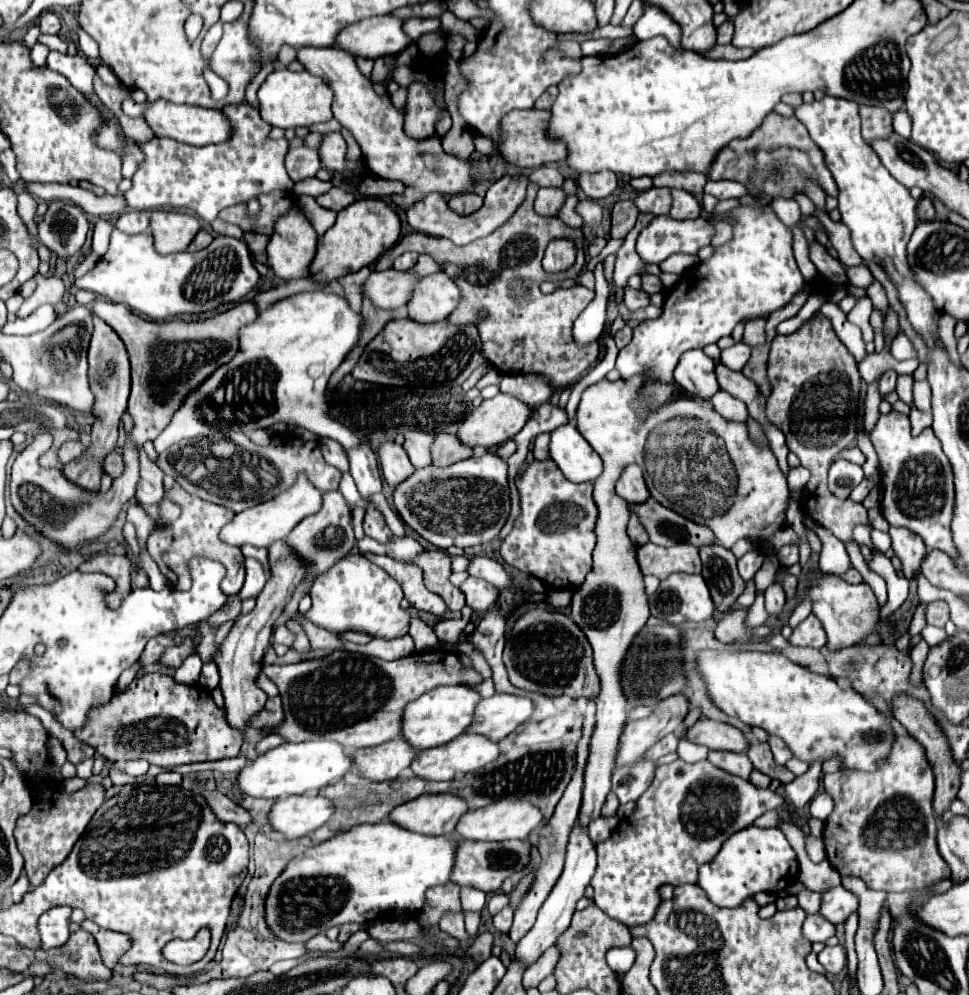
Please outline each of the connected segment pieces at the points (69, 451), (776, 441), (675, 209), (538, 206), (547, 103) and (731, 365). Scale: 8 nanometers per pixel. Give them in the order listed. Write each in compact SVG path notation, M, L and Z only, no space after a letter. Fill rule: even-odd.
M68 441L58 449L58 461L62 465L68 465L72 461L78 461L84 455L84 443L82 441Z
M766 421L764 425L764 435L770 443L770 449L772 453L776 455L778 463L780 463L780 469L784 471L784 475L788 473L788 463L786 463L786 455L788 455L788 447L786 447L786 437L782 435L782 431L778 431L778 427L774 427L770 421Z
M672 189L672 209L670 209L670 217L684 221L684 219L696 219L700 217L700 203L694 195L690 195L688 191L678 191Z
M540 189L534 201L534 211L542 217L556 217L564 203L564 191L562 189Z
M548 87L548 91L540 95L540 99L536 101L534 107L536 107L536 109L550 109L550 107L554 105L556 95L558 95L558 87Z
M736 343L722 351L722 365L726 365L732 371L742 371L744 365L750 361L750 347L744 343Z

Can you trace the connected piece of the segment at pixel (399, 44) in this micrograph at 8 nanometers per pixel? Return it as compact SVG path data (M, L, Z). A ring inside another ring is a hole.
M394 15L368 17L348 25L338 35L338 47L370 59L388 57L404 51L412 43L404 31L404 19Z

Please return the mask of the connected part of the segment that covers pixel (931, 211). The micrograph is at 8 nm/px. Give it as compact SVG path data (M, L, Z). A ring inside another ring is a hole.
M924 197L920 199L920 205L918 205L918 217L924 219L924 221L932 221L936 217L936 209L934 209L934 203L930 197Z

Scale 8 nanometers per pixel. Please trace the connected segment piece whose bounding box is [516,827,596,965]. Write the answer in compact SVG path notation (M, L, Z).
M574 827L572 835L570 835L570 843L568 843L564 871L562 871L558 883L554 885L552 893L548 895L548 899L540 907L534 927L520 939L520 943L516 947L518 959L526 961L528 965L534 963L548 947L552 947L556 943L558 935L562 935L568 929L570 919L572 919L574 909L576 909L576 903L578 903L578 899L582 899L586 895L586 887L590 885L590 879L594 877L594 867L596 867L596 847L588 839L586 831L580 831L578 827Z

